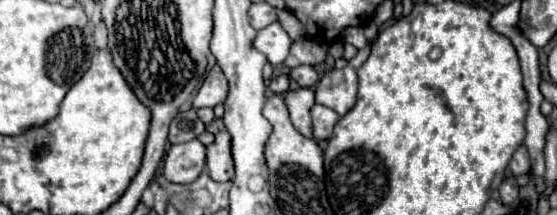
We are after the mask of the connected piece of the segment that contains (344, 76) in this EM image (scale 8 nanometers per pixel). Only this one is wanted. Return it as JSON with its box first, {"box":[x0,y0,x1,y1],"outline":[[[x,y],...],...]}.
{"box":[316,45,370,115],"outline":[[[370,45],[360,49],[358,55],[350,59],[344,69],[328,71],[316,87],[316,103],[334,109],[338,115],[348,113],[354,107],[358,93],[356,71],[368,59],[368,53],[370,53]]]}

